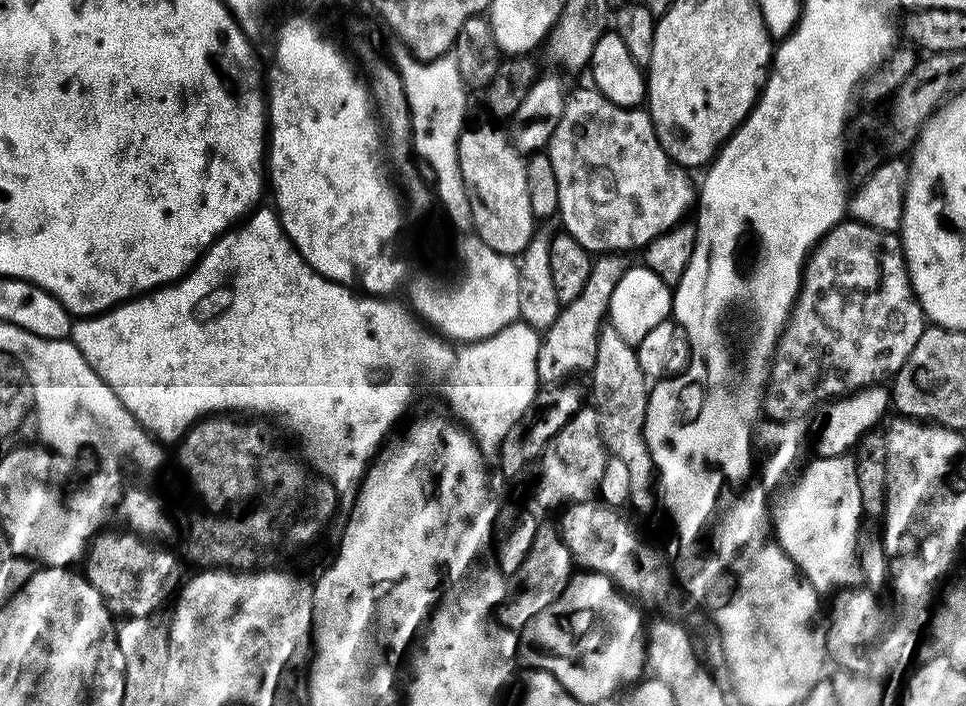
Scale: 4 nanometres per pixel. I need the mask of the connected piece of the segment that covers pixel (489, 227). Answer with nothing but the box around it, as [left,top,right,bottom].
[458,132,534,257]

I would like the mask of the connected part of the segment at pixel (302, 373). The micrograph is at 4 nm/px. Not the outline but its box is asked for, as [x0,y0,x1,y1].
[70,207,542,505]

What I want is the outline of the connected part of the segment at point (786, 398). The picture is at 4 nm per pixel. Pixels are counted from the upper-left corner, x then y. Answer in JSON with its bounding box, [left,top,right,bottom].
[764,218,926,418]

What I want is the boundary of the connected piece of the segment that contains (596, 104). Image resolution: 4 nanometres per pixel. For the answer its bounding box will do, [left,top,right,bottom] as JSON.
[546,87,695,254]

